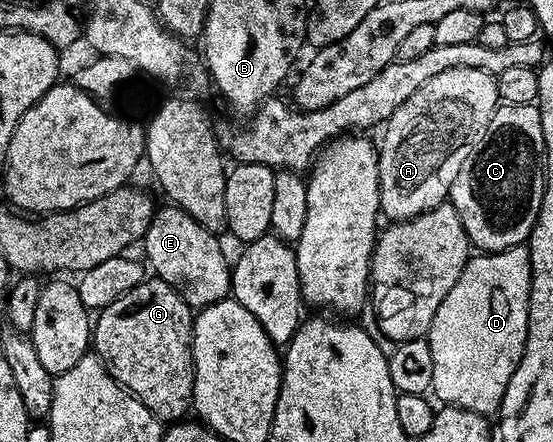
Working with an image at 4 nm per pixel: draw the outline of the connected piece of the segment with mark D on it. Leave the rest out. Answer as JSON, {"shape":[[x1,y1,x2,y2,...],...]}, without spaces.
{"shape":[[529,245,513,246,495,254,478,252,471,256,452,292,448,292,440,308,436,308,436,316,430,325,428,341,432,348,433,397,438,397,439,403,447,406,459,406,487,416,497,415,508,388,508,380,512,380,512,372,516,372,526,347,529,311]]}

